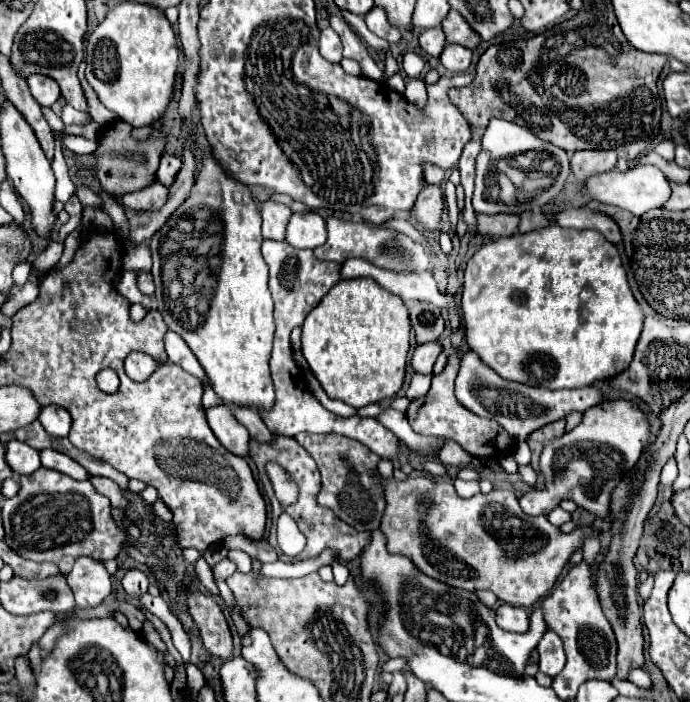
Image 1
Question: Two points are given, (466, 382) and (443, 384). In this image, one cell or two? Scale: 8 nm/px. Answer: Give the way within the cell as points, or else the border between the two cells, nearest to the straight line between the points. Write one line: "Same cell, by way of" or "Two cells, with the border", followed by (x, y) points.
Two cells, with the border (460, 354), (460, 368), (454, 387), (457, 400), (461, 403), (461, 406), (470, 410), (473, 414), (498, 422), (512, 435), (516, 443)

